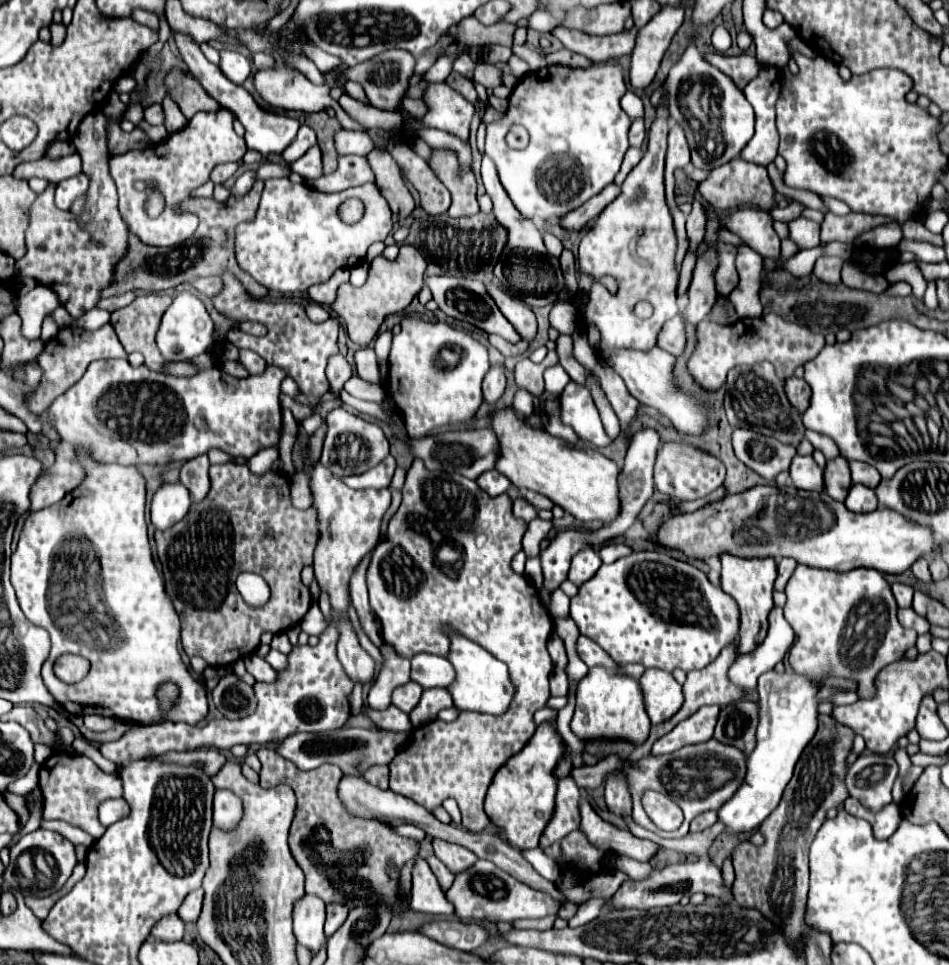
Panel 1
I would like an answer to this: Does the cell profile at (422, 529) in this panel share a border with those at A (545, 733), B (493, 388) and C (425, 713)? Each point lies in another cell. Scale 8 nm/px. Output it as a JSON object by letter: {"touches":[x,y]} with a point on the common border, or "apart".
{"A":{"touches":[497,770]},"B":"apart","C":{"touches":[424,723]}}

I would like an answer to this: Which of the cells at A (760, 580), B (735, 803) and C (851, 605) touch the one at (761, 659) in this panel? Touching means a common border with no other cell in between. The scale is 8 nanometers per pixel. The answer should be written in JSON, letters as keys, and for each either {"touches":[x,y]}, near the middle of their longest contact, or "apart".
{"A":{"touches":[764,635]},"B":{"touches":[760,675]},"C":{"touches":[791,627]}}

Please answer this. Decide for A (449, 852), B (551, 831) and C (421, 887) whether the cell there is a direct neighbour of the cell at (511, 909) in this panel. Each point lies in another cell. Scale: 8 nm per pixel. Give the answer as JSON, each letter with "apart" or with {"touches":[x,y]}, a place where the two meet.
{"A":{"touches":[467,868]},"B":"apart","C":{"touches":[450,902]}}

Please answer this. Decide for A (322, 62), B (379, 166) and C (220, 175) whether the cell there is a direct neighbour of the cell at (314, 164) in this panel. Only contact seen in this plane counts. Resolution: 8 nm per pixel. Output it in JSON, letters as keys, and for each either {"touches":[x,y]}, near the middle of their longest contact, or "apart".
{"A":"apart","B":"apart","C":"apart"}

